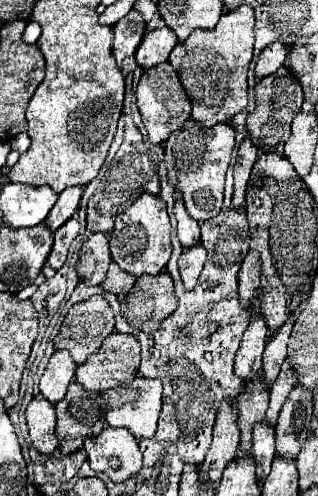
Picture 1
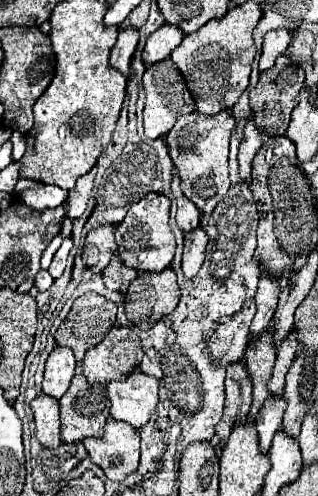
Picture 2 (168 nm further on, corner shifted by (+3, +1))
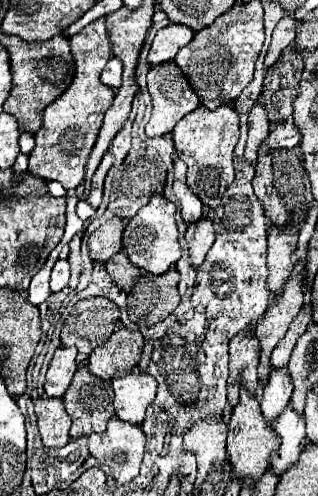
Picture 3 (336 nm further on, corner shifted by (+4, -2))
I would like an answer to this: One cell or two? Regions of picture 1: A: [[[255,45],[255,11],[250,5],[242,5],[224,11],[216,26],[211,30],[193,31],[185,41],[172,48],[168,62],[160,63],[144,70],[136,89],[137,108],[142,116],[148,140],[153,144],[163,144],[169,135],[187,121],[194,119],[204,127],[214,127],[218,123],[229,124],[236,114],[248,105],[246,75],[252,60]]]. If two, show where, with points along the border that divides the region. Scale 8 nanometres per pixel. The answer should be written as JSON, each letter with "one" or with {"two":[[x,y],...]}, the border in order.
{"A":{"two":[[168,61],[190,101],[191,117]]}}

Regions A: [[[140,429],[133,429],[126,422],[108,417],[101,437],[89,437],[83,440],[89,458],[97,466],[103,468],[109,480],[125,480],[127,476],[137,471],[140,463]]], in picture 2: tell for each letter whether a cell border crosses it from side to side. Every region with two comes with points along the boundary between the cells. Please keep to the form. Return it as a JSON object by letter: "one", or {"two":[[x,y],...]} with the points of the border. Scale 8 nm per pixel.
{"A":"one"}

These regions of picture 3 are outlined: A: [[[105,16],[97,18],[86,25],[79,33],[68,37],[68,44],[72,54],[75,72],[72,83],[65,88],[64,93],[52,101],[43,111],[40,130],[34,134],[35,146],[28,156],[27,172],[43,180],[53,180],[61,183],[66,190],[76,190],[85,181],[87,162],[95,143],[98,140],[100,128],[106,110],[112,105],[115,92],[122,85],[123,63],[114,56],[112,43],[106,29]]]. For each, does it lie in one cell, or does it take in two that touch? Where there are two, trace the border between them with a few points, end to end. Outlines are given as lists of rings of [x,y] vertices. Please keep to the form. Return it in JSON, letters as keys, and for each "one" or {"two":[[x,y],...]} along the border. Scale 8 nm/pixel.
{"A":{"two":[[115,56],[103,67],[99,77],[115,91]]}}

